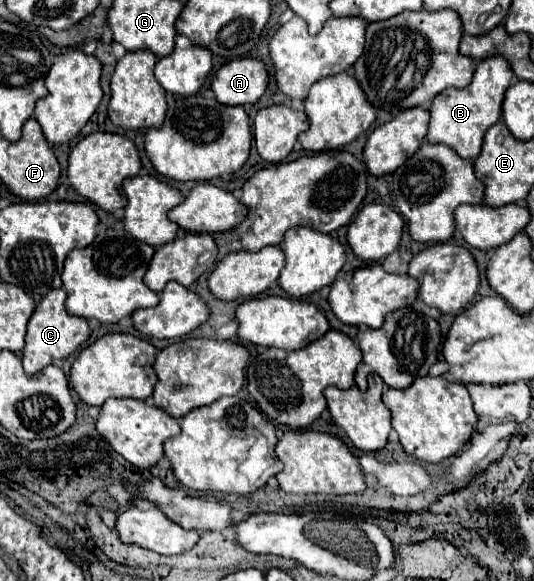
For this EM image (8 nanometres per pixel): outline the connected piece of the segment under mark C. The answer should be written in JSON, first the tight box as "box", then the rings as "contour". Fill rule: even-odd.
{"box":[22,288,90,376],"contour":[[[62,288],[50,290],[40,300],[40,304],[36,306],[32,318],[28,320],[26,346],[22,350],[22,364],[24,364],[26,374],[30,374],[30,376],[36,374],[36,372],[40,372],[48,364],[54,364],[56,360],[64,360],[66,356],[70,356],[72,352],[76,352],[88,340],[88,336],[90,336],[88,322],[84,318],[66,314],[64,300],[66,300],[66,292]]]}

